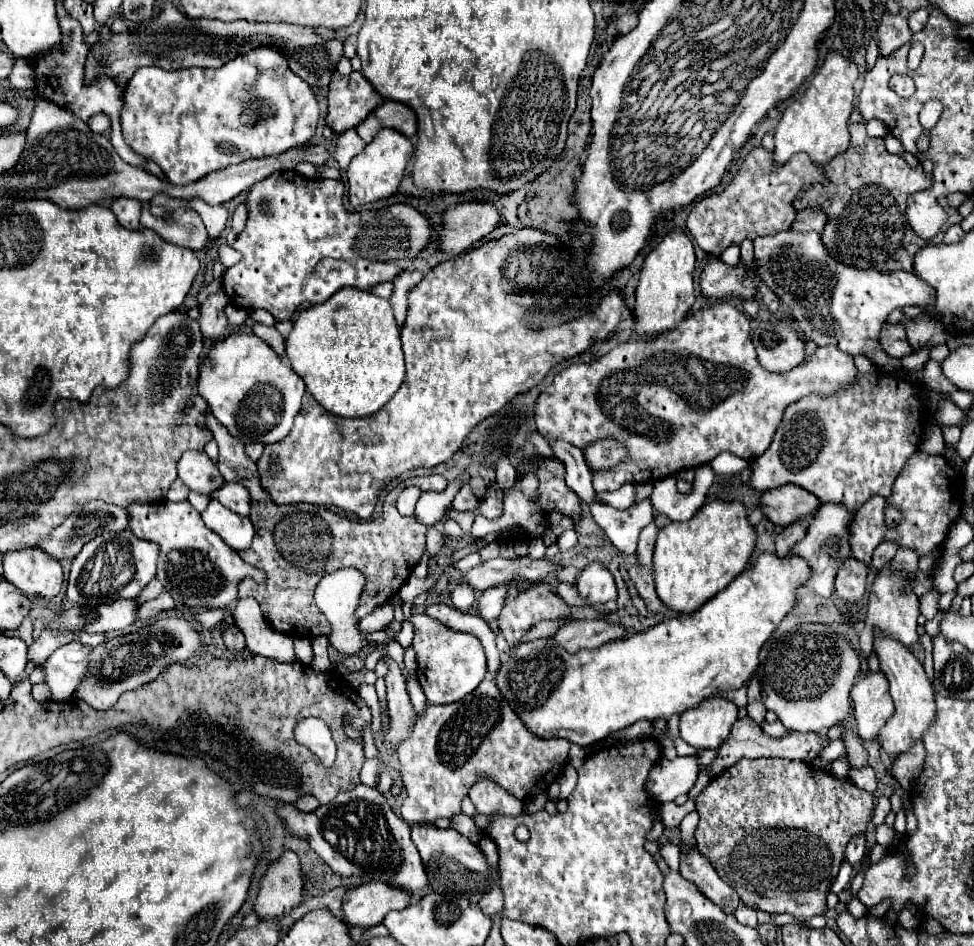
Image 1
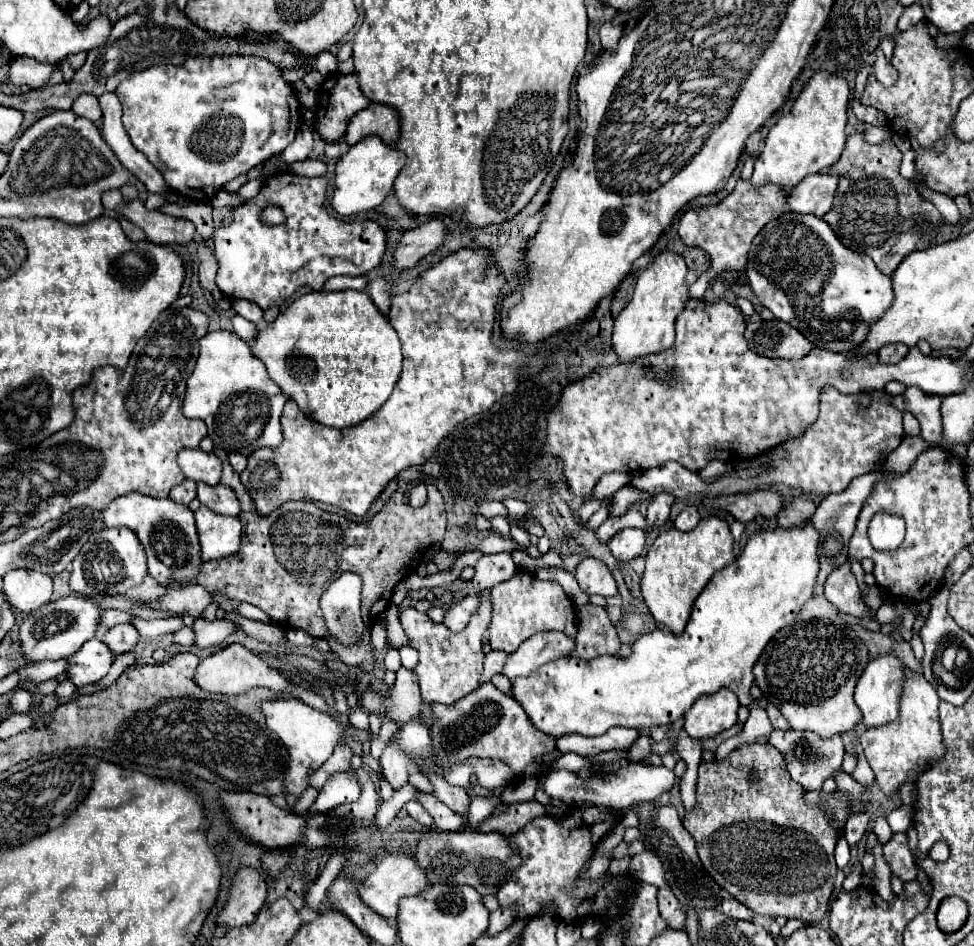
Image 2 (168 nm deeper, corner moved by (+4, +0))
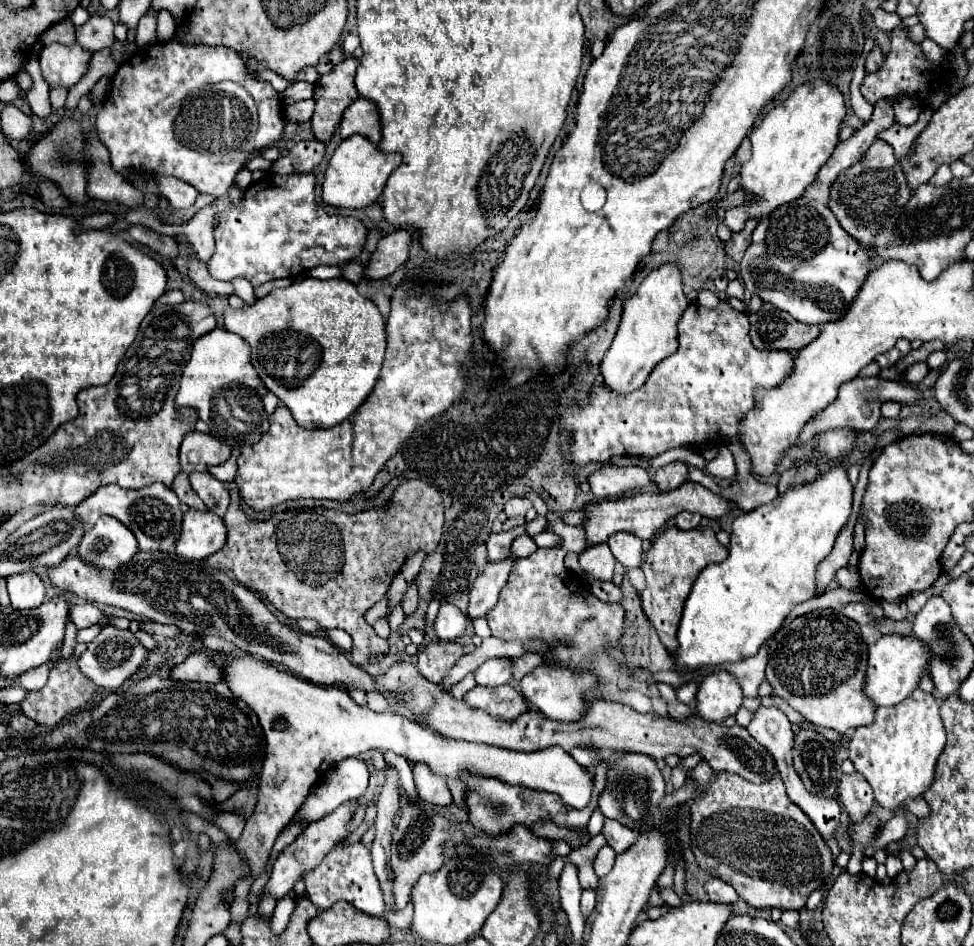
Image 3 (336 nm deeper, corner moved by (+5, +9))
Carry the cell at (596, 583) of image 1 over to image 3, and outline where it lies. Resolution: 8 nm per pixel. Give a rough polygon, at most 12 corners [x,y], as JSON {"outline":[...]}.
{"outline":[[608,543],[580,553],[580,565],[600,581],[612,581],[616,559]]}

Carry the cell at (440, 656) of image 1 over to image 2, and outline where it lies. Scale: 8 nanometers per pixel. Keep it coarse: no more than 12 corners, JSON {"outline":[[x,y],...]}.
{"outline":[[487,592],[463,632],[405,608],[423,702],[455,704],[479,686]]}

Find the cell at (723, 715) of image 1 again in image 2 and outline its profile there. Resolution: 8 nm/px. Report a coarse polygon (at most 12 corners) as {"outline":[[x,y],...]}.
{"outline":[[733,692],[701,696],[685,714],[695,740],[721,734],[737,722]]}

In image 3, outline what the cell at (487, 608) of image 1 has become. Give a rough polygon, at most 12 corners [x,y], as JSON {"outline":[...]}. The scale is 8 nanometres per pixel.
{"outline":[[440,605],[434,621],[438,639],[464,635],[470,621],[452,605]]}

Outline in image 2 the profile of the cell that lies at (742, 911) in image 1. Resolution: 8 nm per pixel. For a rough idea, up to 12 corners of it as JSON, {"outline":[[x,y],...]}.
{"outline":[[725,898],[719,910],[735,920],[751,920],[749,908]]}

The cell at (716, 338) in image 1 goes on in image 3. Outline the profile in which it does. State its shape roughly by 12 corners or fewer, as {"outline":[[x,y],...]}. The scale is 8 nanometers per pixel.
{"outline":[[690,303],[640,391],[572,405],[572,461],[724,445],[792,353]]}

